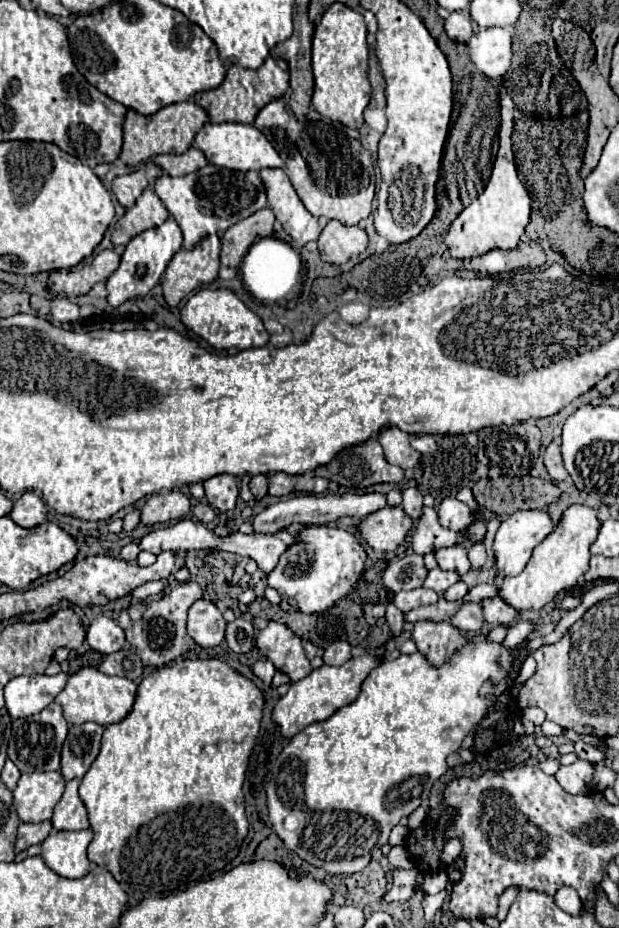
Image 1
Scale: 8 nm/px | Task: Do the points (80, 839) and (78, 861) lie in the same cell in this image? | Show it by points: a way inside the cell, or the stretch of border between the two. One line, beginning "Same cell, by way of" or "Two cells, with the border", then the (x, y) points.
Same cell, by way of (77, 850)

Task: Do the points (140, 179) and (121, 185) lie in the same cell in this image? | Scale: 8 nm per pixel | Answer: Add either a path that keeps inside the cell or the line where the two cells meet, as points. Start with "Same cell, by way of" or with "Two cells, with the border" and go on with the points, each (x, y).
Same cell, by way of (126, 182)

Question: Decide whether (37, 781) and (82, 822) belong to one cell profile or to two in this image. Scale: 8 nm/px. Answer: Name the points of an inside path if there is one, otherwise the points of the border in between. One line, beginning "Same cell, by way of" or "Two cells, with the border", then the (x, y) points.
Two cells, with the border (51, 819), (56, 804), (60, 801), (62, 794), (64, 794), (65, 792), (67, 781)

